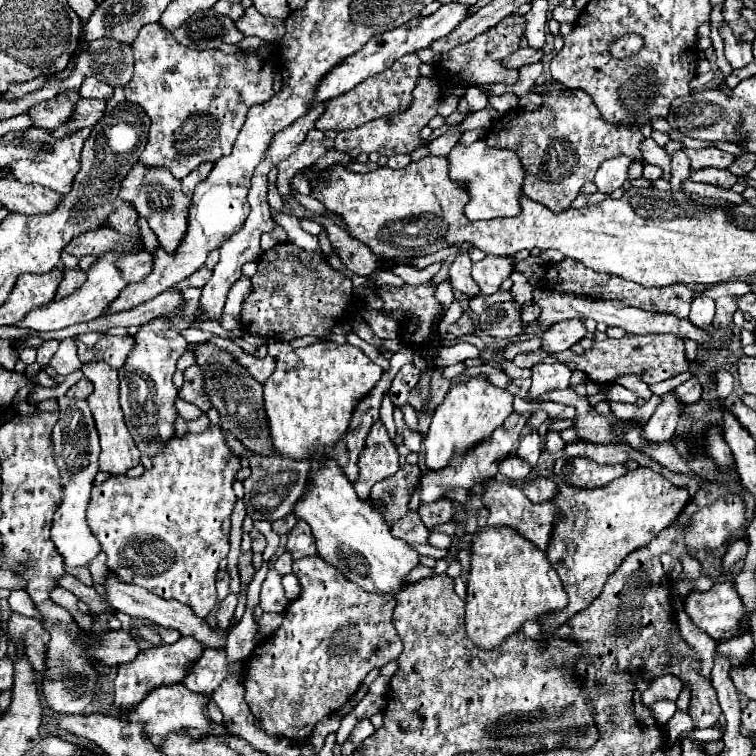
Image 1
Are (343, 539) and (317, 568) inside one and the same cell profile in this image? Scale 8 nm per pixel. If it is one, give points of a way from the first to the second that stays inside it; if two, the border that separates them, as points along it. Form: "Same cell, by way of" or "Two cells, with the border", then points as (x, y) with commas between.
Two cells, with the border (317, 554), (327, 561), (328, 564), (334, 565), (349, 581), (356, 583), (361, 589), (367, 590), (369, 593), (387, 596)

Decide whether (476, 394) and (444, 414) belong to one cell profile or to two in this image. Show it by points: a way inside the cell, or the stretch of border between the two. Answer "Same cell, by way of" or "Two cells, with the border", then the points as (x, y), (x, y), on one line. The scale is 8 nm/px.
Same cell, by way of (453, 411)

